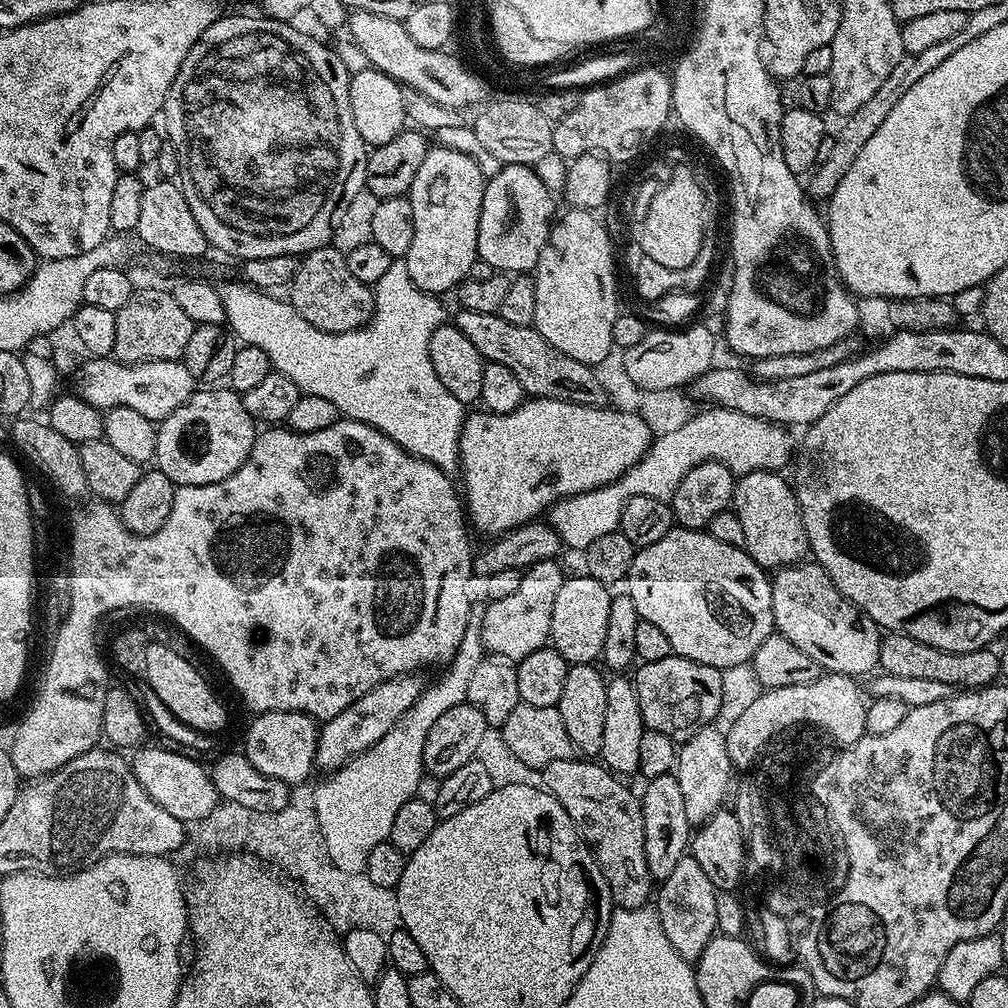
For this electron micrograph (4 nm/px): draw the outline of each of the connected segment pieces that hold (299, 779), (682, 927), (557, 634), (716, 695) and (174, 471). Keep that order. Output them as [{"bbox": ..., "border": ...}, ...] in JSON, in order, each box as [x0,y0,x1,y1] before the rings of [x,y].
[{"bbox":[244,712,320,786],"border":[[[261,712],[251,717],[252,725],[244,736],[245,758],[266,778],[276,778],[290,786],[300,786],[316,768],[316,747],[320,737],[317,721],[301,712]]]},{"bbox":[654,854,717,962],"border":[[[689,854],[682,858],[682,862],[678,862],[678,866],[674,866],[670,878],[662,881],[655,893],[654,907],[660,916],[662,930],[666,930],[670,946],[674,946],[674,950],[678,950],[684,960],[695,962],[700,957],[700,951],[717,935],[717,891],[710,878],[706,878],[702,866],[698,866],[695,858]]]},{"bbox":[550,574,612,665],"border":[[[587,574],[569,575],[562,590],[558,590],[558,598],[554,602],[554,618],[550,618],[550,644],[558,650],[558,654],[562,654],[562,658],[568,660],[569,665],[590,664],[601,659],[612,597],[609,585]]]},{"bbox":[634,654,726,742],"border":[[[675,654],[658,658],[658,662],[641,663],[639,667],[635,669],[634,683],[645,729],[661,731],[672,741],[683,742],[719,717],[723,702],[722,686],[726,682],[721,669]]]},{"bbox":[154,386,257,486],"border":[[[204,386],[193,392],[185,404],[174,410],[174,414],[159,421],[154,464],[177,486],[222,482],[222,478],[230,478],[230,474],[246,462],[257,435],[257,421],[246,410],[241,393],[228,386]]]}]

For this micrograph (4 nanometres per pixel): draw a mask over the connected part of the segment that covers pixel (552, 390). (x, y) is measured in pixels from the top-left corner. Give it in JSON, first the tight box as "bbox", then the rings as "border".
{"bbox":[454,310,604,405],"border":[[[474,310],[457,311],[454,323],[457,328],[470,338],[470,343],[482,354],[485,361],[508,367],[522,382],[525,393],[529,397],[554,398],[569,400],[575,404],[603,405],[604,388],[595,376],[593,369],[582,362],[574,362],[566,354],[554,350],[546,338],[532,326],[514,326],[514,322],[506,322],[495,312],[475,312]]]}

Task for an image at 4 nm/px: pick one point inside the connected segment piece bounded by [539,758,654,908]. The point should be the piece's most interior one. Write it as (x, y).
(608, 816)

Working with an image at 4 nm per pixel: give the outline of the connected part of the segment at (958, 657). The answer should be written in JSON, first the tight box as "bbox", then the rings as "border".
{"bbox":[879,632,1001,690],"border":[[[888,632],[880,638],[879,667],[898,678],[926,678],[930,682],[946,682],[956,690],[979,690],[995,685],[1001,675],[1000,652],[992,650],[985,646],[973,652],[951,652],[910,638],[904,632]]]}

